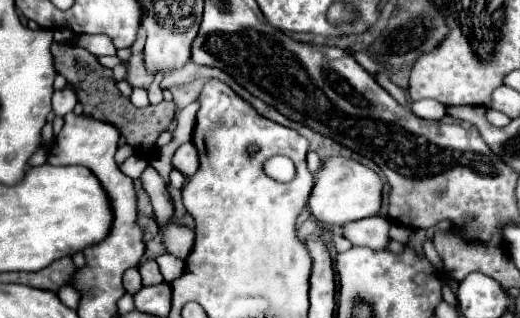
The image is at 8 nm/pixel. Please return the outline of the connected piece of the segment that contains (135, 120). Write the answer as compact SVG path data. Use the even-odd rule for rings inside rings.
M53 43L51 45L51 53L55 57L55 67L57 67L57 73L61 73L69 85L73 87L73 91L77 93L77 99L79 103L83 105L83 113L87 117L93 117L93 119L99 119L99 121L107 121L115 127L119 127L121 135L125 137L127 145L131 145L137 153L141 155L151 155L157 151L155 147L155 141L157 137L169 127L169 123L173 121L175 117L175 101L161 101L157 105L147 105L143 109L135 107L127 97L121 95L121 91L115 87L115 79L113 79L113 71L103 67L97 57L93 57L89 51L85 51L83 47L77 47L77 45L69 45L69 43ZM77 59L83 59L91 65L91 73L89 75L83 75L77 67L75 67L75 61Z

